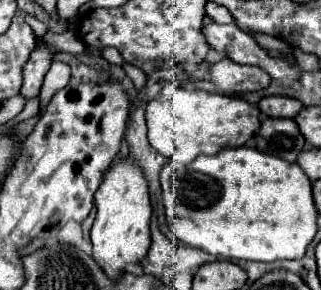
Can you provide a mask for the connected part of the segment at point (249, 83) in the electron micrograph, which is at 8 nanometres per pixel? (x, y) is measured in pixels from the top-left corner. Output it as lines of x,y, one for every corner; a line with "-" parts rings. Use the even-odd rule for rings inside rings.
222,59
212,65
212,79
220,93
248,93
270,85
268,73
256,65
242,65
232,59

